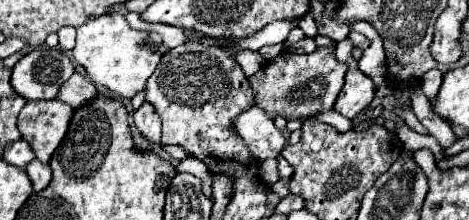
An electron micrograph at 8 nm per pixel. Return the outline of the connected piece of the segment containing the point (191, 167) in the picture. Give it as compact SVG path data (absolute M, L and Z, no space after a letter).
M189 156L185 160L181 160L181 164L177 166L177 172L191 172L195 174L197 178L201 178L205 184L203 184L203 190L209 194L211 198L211 180L213 180L213 174L209 174L209 168L205 168L205 164L201 164L201 160Z

